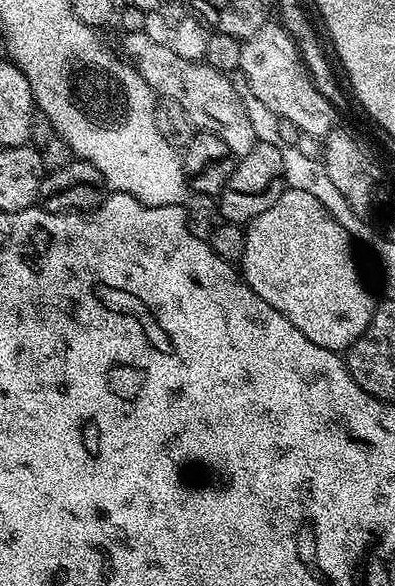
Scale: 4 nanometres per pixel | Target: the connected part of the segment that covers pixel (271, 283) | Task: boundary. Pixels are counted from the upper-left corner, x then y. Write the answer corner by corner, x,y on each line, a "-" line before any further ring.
299,189
283,192
271,207
264,208
250,224
245,224
240,260
242,281
250,286
256,297
260,297
260,301
268,301
272,309
288,317
308,341
329,351
345,352
364,333
376,306
376,299
370,296
358,272
358,263
354,260
355,244
350,234
330,216
327,204

